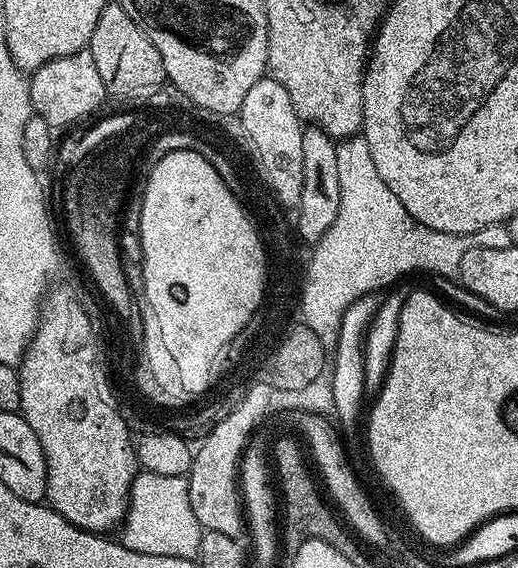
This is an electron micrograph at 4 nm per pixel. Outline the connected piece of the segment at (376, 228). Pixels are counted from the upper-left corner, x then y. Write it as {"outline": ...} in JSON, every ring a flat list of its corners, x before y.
{"outline":[[362,134,352,135,337,146,337,173,341,184,341,205,337,209,337,217,333,217,333,225,314,244,311,264,307,267,307,280,303,283,303,296,299,299,299,307,303,310,302,326,317,333,321,345,325,349,334,349,338,343,338,331,346,310,363,295,374,295,382,292,382,287,390,288,394,279,407,275,410,271,428,271,428,276,458,276,461,260,473,245,466,235,441,233,421,225,401,205,397,193,381,181,381,173,377,173,377,165,373,165,373,156,369,154,369,145]]}

